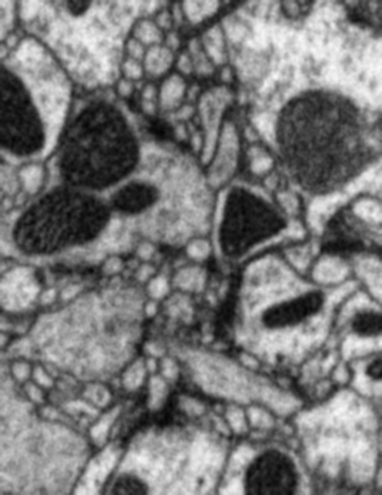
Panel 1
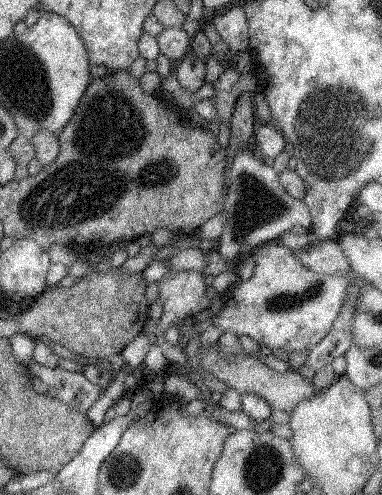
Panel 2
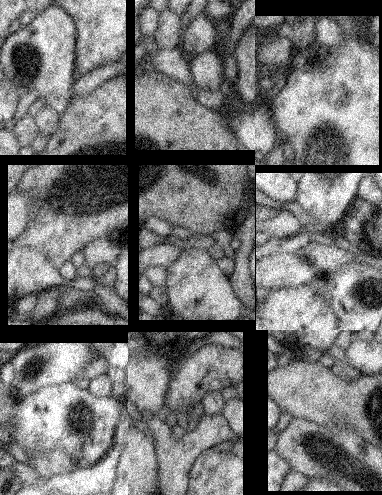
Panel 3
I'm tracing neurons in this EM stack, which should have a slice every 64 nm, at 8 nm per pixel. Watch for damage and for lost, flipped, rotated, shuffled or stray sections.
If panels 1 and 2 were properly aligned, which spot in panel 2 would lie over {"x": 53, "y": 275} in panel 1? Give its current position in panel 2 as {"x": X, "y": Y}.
{"x": 59, "y": 249}

